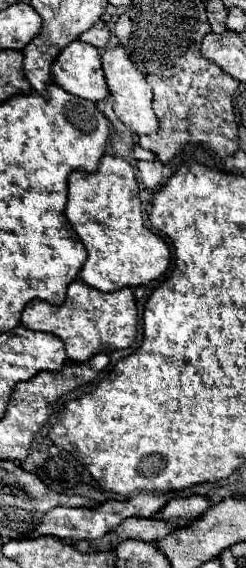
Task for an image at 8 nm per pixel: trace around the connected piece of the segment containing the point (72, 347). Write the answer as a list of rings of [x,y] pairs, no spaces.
[[[72,282],[62,306],[52,306],[42,300],[32,300],[22,312],[22,326],[30,330],[56,334],[66,344],[66,354],[72,362],[86,362],[94,354],[130,348],[138,334],[138,312],[130,288],[116,292],[98,292],[84,282]]]

